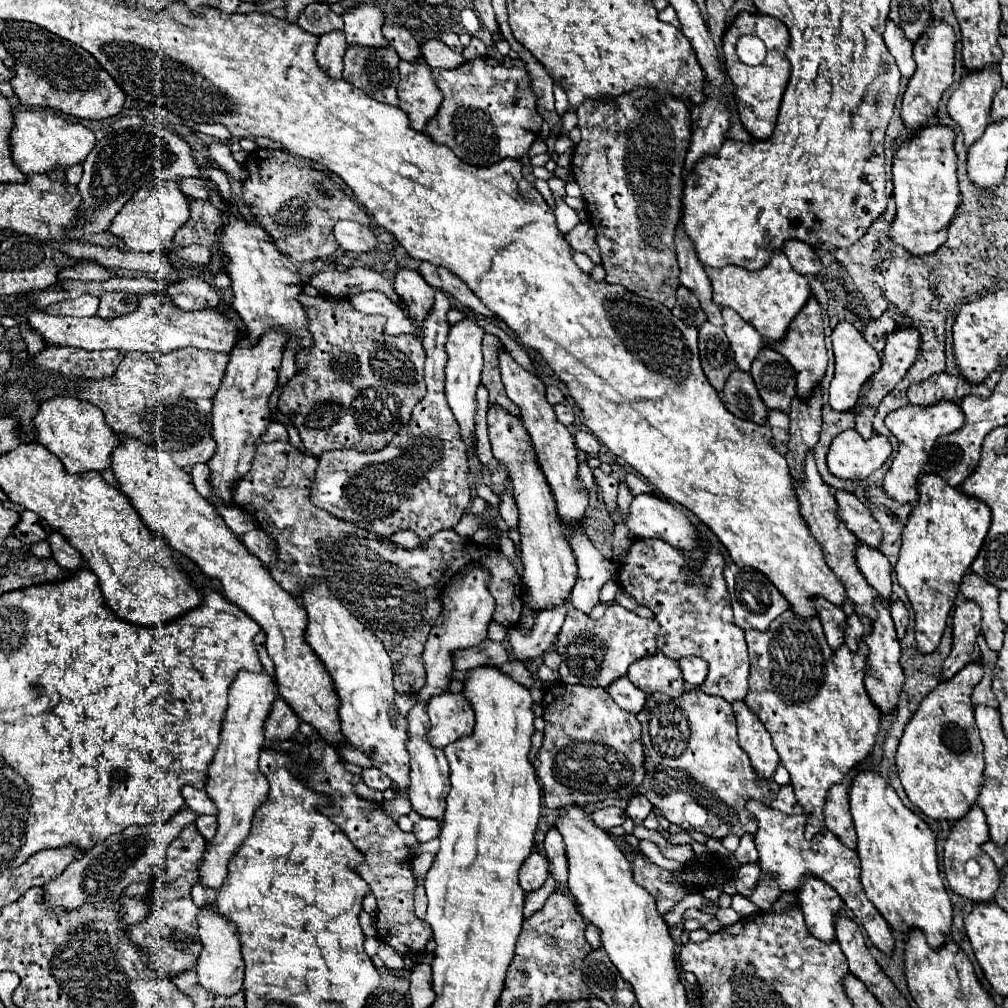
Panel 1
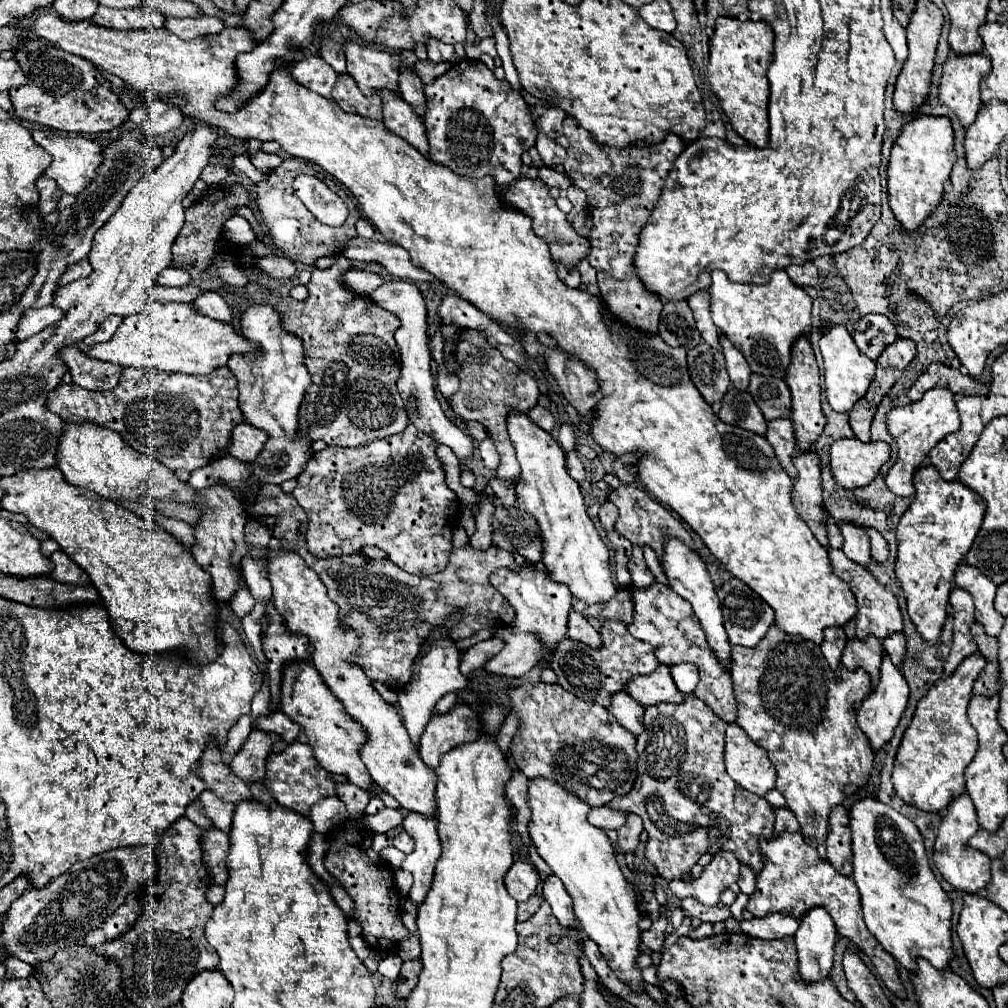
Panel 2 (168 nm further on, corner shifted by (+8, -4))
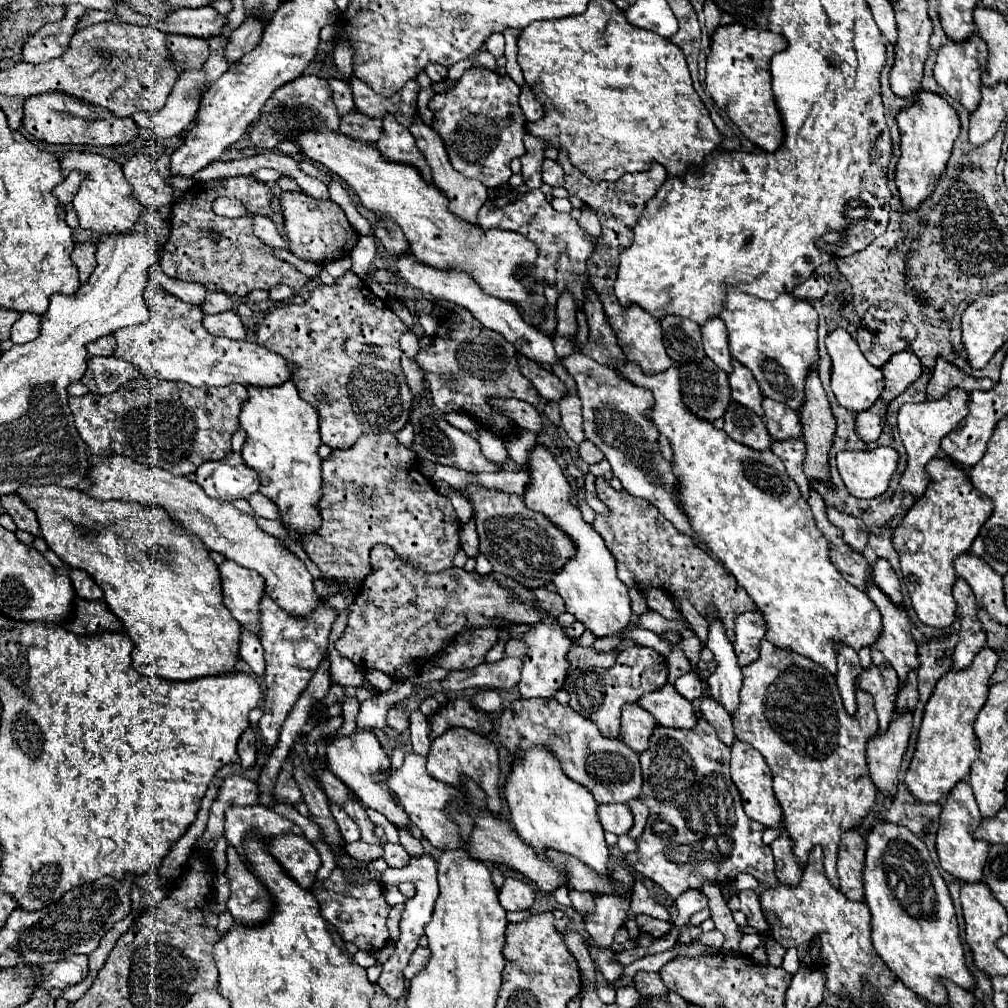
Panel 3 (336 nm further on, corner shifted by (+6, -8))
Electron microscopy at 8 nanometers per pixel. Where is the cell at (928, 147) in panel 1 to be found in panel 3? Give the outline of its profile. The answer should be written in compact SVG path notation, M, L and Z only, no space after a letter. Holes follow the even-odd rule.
M922 89L916 95L912 107L906 107L896 115L896 121L902 135L902 143L900 143L902 155L896 165L896 185L904 207L916 209L920 201L924 201L924 197L930 197L942 171L946 169L948 157L952 153L952 145L960 133L960 121L958 121L958 113L948 105L946 99L926 89Z

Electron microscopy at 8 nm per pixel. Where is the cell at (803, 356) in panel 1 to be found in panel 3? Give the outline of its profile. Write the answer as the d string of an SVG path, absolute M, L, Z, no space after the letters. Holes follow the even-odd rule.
M810 371L808 375L808 385L806 385L806 403L802 407L802 411L798 413L802 427L804 427L804 443L806 443L806 461L804 461L804 473L808 479L812 481L822 481L830 485L830 471L828 471L828 453L834 441L834 431L836 431L836 419L830 411L830 403L826 399L826 393L822 389L822 383L818 379L818 373Z

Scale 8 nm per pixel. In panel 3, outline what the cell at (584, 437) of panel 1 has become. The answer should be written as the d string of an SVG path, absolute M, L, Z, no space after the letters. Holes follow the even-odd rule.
M582 441L580 443L580 457L584 463L592 465L592 463L600 463L604 459L602 451L592 443L592 441Z

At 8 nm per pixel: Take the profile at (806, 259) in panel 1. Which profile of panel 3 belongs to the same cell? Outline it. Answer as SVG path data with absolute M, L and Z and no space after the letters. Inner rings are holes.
M812 275L810 279L806 279L804 283L800 283L796 289L794 289L794 297L796 299L806 299L806 301L812 301L812 299L822 299L826 295L826 279L820 277L820 275Z

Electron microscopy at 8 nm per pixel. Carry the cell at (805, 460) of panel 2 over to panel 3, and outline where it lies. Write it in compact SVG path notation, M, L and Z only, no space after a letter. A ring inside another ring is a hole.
M816 491L810 493L808 503L812 507L818 529L824 533L824 537L830 543L830 559L832 559L832 563L836 565L836 569L844 575L844 579L848 583L852 583L860 591L866 591L868 583L872 581L872 569L870 569L868 561L864 559L862 553L856 553L854 549L848 549L848 545L844 543L844 537L840 537L840 529L836 529L828 521L826 503Z

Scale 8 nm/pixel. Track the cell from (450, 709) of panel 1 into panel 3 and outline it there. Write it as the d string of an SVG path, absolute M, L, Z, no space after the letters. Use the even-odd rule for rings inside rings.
M460 727L448 729L442 737L432 741L426 769L434 779L448 783L460 791L464 791L464 779L474 779L480 785L480 789L484 789L486 793L486 809L490 813L502 811L502 801L500 801L500 791L498 791L498 775L500 775L498 753L496 753L496 745L490 739L468 729L460 729Z

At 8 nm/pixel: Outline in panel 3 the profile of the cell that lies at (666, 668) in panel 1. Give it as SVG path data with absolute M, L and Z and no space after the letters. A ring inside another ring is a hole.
M666 683L660 691L646 693L644 697L640 697L638 705L650 711L662 727L694 729L698 723L692 703L688 699L684 701L684 697L680 697L670 683Z

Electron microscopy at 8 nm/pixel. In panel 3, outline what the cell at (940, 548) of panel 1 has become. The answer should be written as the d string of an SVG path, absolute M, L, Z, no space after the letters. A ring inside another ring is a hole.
M934 457L926 465L926 469L928 469L928 475L930 475L930 485L926 489L926 495L916 499L912 509L902 519L902 525L896 527L896 531L892 535L892 541L894 541L894 547L898 549L900 571L904 575L906 585L908 585L908 591L910 591L910 597L912 597L912 605L914 605L914 609L918 613L918 619L924 625L948 627L948 625L952 625L952 621L956 617L956 601L952 597L952 585L956 581L954 559L970 549L970 545L976 539L980 527L992 515L992 507L994 505L986 495L982 495L980 491L974 489L974 485L968 479L966 469L956 467L950 459Z

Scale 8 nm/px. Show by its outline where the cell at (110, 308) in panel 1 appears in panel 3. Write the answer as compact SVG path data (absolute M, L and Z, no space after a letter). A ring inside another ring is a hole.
M106 335L94 343L88 345L88 351L90 355L100 355L100 357L110 357L114 353L114 347L116 347L116 341L114 341L114 335Z

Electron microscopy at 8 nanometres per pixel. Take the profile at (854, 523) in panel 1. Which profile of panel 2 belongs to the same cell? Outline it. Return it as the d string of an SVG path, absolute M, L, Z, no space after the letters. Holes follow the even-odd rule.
M862 525L862 529L868 533L870 543L872 543L872 559L874 559L876 563L886 561L886 559L888 559L888 543L886 543L886 539L884 539L874 527Z

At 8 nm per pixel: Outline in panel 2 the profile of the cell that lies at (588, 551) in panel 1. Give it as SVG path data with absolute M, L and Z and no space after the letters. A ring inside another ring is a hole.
M570 611L570 619L568 619L568 637L574 641L582 641L590 647L600 647L600 635L598 631L590 625L590 621L578 613L578 611Z

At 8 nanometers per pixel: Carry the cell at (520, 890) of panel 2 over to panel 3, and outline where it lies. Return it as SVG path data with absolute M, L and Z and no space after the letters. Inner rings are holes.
M506 879L498 893L498 901L506 911L524 911L534 905L534 889L520 879Z

